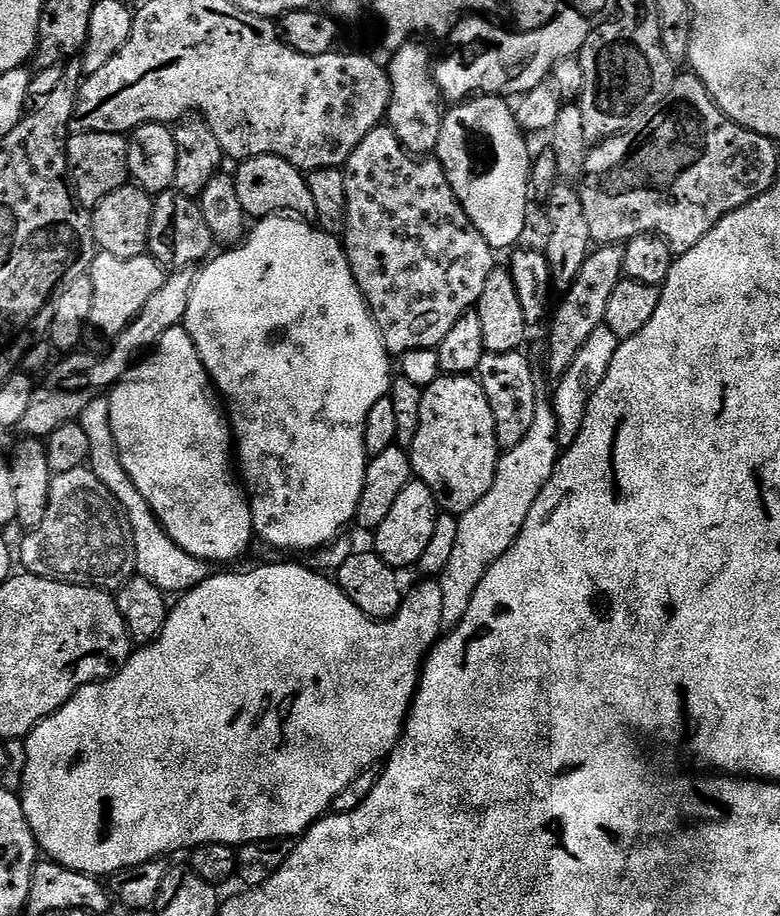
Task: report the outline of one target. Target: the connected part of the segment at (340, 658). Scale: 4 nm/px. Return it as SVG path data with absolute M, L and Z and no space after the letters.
M264 564L261 568L252 568L249 572L228 572L225 576L209 575L207 580L201 582L198 587L193 588L190 592L185 592L179 597L180 600L169 611L168 620L164 628L160 631L159 636L150 644L137 647L129 656L128 661L120 668L116 669L106 680L98 680L95 684L82 686L66 701L58 711L53 712L45 720L40 721L31 732L28 733L23 741L26 762L24 763L24 774L22 785L22 803L24 813L32 827L32 833L36 835L37 845L49 852L51 859L57 864L63 864L65 868L73 868L75 872L86 872L90 876L97 878L108 878L113 874L122 871L124 868L133 868L139 864L149 864L152 860L158 860L167 857L167 852L180 852L197 848L199 844L230 844L239 846L249 844L255 840L278 840L281 838L299 838L321 819L331 809L334 798L358 778L367 768L376 768L385 758L392 755L393 748L396 747L400 736L404 733L404 721L408 718L408 709L412 706L412 700L416 697L416 686L420 683L420 673L422 665L429 652L432 651L432 645L440 639L444 623L442 622L442 586L439 579L424 578L419 581L421 584L411 593L405 595L400 604L400 609L395 618L391 620L372 620L346 594L340 589L335 579L313 570L311 567L303 568L300 564Z

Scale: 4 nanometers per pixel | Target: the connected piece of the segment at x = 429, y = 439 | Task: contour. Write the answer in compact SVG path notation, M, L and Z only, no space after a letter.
M441 375L430 387L423 389L422 410L418 422L418 434L410 449L412 471L436 496L437 505L445 513L463 514L488 493L496 477L496 465L502 450L496 445L494 414L479 379L471 376Z

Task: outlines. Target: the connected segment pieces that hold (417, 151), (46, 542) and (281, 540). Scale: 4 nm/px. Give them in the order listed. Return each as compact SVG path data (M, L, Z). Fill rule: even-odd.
M409 42L403 48L395 49L391 53L392 61L387 61L386 71L388 84L392 87L392 101L388 104L386 124L405 151L417 158L424 158L436 151L442 107L436 102L438 92L430 71L430 60L428 64L428 52L420 44L423 43Z
M88 466L53 475L46 518L25 536L20 544L20 560L28 567L25 569L33 576L60 579L63 584L119 589L126 579L120 571L134 560L130 529L120 503Z
M284 214L263 217L257 224L260 225L253 232L251 229L239 244L221 251L224 252L221 256L213 255L199 269L201 272L194 276L188 290L188 305L182 327L190 334L198 350L198 358L208 371L209 381L214 385L215 391L222 397L223 403L224 400L228 403L226 415L234 437L234 456L238 461L238 472L252 506L253 533L259 539L261 536L272 548L281 548L284 552L311 554L331 544L343 533L340 531L347 524L351 525L355 521L358 498L362 498L362 486L366 482L370 459L364 445L366 414L370 414L374 402L389 395L394 379L394 364L384 348L372 311L356 284L341 241L321 232L319 227L303 219L289 218Z

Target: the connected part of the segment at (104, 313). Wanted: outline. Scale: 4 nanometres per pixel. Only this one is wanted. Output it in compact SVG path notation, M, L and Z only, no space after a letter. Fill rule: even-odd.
M100 252L93 255L91 260L92 305L88 314L88 324L100 332L105 332L108 338L115 338L127 324L135 320L142 306L146 306L146 302L150 302L150 298L154 298L154 294L162 290L166 272L153 256L147 254L138 258L114 258L110 254Z

